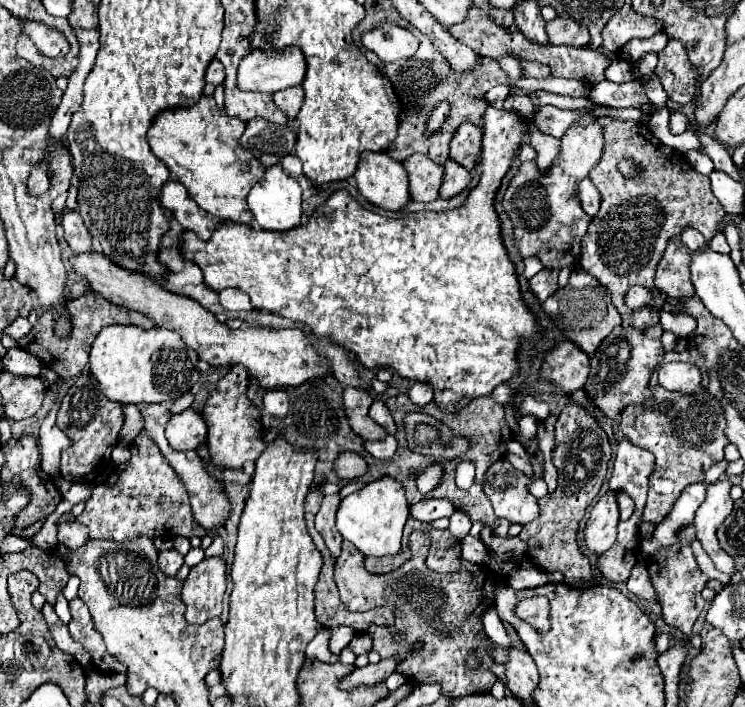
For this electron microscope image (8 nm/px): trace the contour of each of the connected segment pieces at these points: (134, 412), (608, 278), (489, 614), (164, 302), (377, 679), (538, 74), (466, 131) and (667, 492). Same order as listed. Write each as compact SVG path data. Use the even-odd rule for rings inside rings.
M125 404L123 406L123 426L119 430L119 440L123 440L127 446L133 444L135 436L143 430L143 420L135 404Z
M609 116L597 118L597 122L603 128L605 146L603 146L603 154L601 154L599 164L589 172L589 178L601 190L603 202L601 202L601 210L591 220L591 224L587 228L587 234L581 240L581 266L593 278L601 280L601 284L611 292L613 304L615 304L615 308L619 310L619 314L623 318L623 328L651 328L659 322L659 314L653 314L647 308L643 308L641 312L629 312L623 304L623 296L625 296L627 288L633 286L633 284L645 286L645 288L653 290L653 294L655 294L653 304L655 306L663 304L665 298L661 294L657 294L655 288L653 288L653 272L655 272L655 266L657 266L657 262L659 262L659 258L665 250L667 240L671 236L679 234L683 230L683 226L697 228L705 236L705 240L711 240L717 234L715 232L717 222L725 216L725 208L713 196L711 186L709 186L709 178L695 172L693 166L687 160L679 160L681 154L675 154L677 160L669 160L667 156L661 156L661 142L655 140L655 136L647 128L633 120L621 122L621 120L615 120L615 118L609 118ZM625 156L633 156L633 160L637 160L637 164L641 164L645 168L645 180L641 180L641 184L625 182L623 176L617 172L615 166Z
M494 606L489 608L489 610L485 612L482 618L482 622L483 622L483 627L486 634L491 639L494 639L494 641L497 642L499 646L503 648L509 647L509 643L507 641L501 640L501 639L509 639L509 637L503 626L503 622L500 620ZM497 639L500 639L500 640L498 641Z
M99 252L73 254L69 258L69 264L77 272L77 276L81 276L91 286L91 290L99 292L113 304L143 312L157 326L177 332L185 340L185 344L189 344L189 348L193 348L197 356L205 360L209 366L215 368L243 366L249 378L255 378L259 386L265 390L273 390L279 386L297 386L303 384L305 380L329 374L327 360L311 348L311 342L301 330L269 330L269 328L231 330L223 322L219 322L207 308L203 308L197 300L167 292L149 274L125 270L107 260L107 256Z
M398 655L391 656L391 658L381 659L377 664L367 664L363 668L353 668L353 672L345 678L341 678L339 688L341 690L349 690L353 686L373 686L373 684L381 684L385 682L385 678L395 672L397 664L399 663Z
M519 60L519 66L523 70L523 78L547 78L551 74L549 66L539 64L539 62L529 62L529 60Z
M463 122L451 142L449 142L449 150L451 150L451 160L459 162L461 166L465 166L467 170L471 170L477 162L477 154L481 150L481 128L473 126L469 122Z
M657 372L651 374L649 388L657 402L671 402L673 408L667 414L637 406L625 408L625 412L621 412L621 430L631 444L655 454L655 470L649 476L649 496L643 520L659 524L679 498L681 490L693 482L701 482L703 472L723 460L723 448L729 444L729 440L725 440L723 434L725 416L721 406L711 396L669 392L657 382Z

